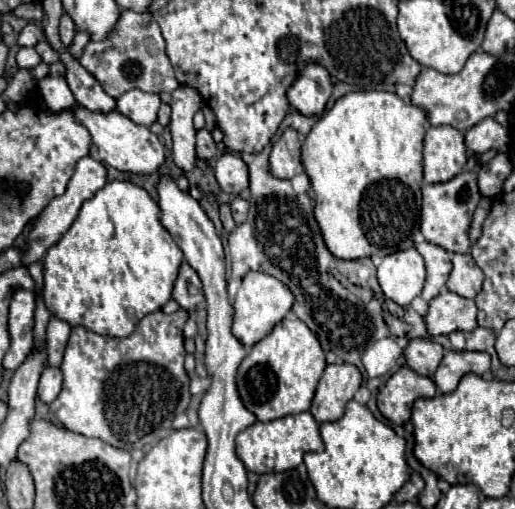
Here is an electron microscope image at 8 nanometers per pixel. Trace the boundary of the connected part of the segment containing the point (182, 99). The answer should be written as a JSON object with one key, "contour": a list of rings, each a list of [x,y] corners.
{"contour":[[[179,85],[171,101],[171,135],[173,135],[173,159],[181,171],[191,171],[195,167],[195,127],[193,115],[201,109],[201,95],[187,85]]]}

